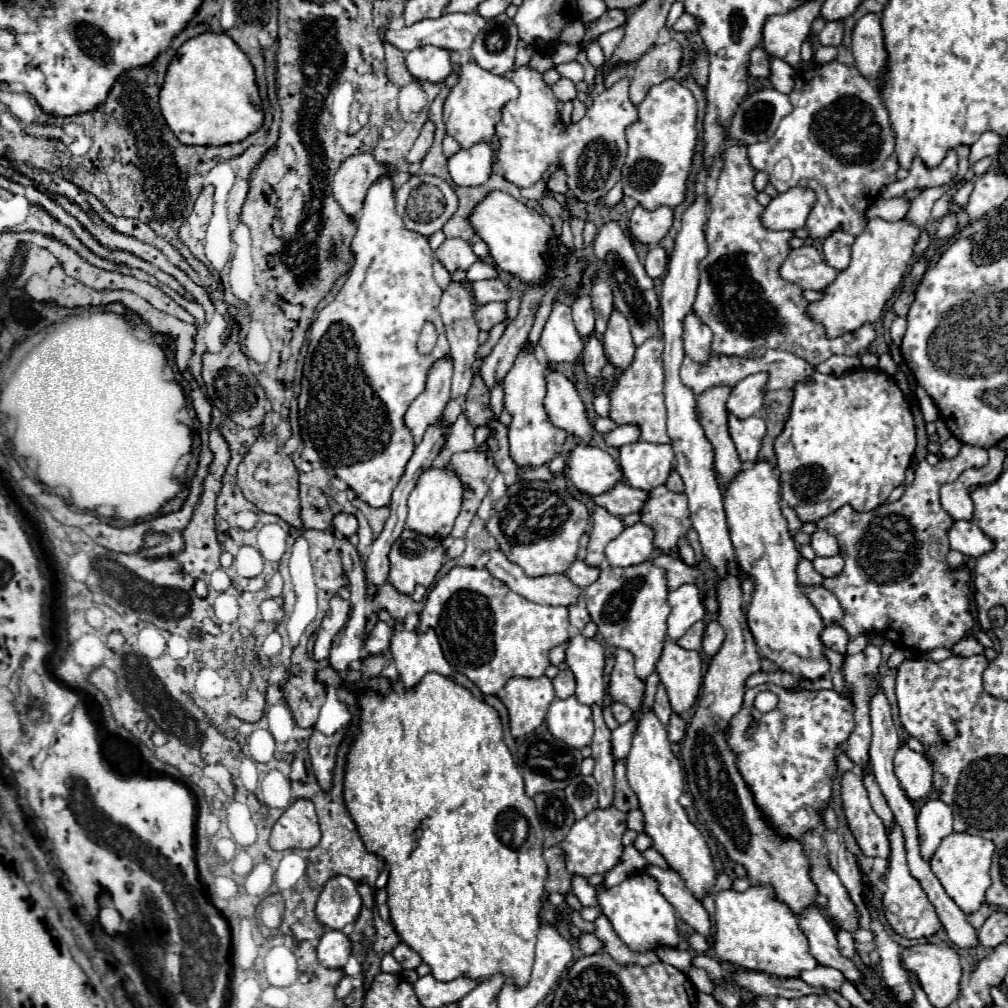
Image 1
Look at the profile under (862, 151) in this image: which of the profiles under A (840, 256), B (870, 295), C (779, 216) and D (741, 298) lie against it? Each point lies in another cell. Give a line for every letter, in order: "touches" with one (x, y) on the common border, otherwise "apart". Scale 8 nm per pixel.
A: touches (836, 230)
B: touches (863, 228)
C: touches (810, 206)
D: touches (749, 161)

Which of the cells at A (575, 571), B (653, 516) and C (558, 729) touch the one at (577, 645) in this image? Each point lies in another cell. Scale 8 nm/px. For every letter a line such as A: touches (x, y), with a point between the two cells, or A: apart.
A: apart
B: apart
C: touches (581, 701)

